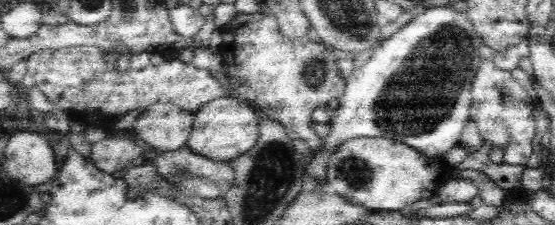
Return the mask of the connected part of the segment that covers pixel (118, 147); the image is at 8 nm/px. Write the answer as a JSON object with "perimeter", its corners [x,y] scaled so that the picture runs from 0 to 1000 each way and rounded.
{"perimeter":[[[196,600],[166,644],[162,716],[182,760],[200,773],[250,720],[256,667],[238,613]]]}

